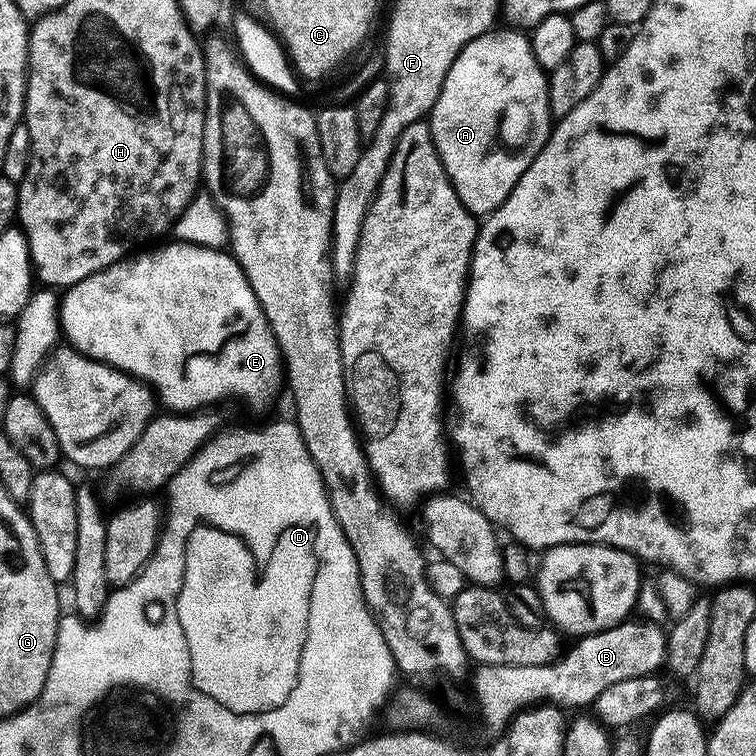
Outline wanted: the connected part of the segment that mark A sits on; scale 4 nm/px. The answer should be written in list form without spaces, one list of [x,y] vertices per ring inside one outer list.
[[[520,30],[496,31],[484,32],[458,53],[430,111],[432,141],[442,166],[460,201],[480,218],[487,217],[506,202],[518,178],[526,174],[530,162],[534,162],[542,150],[554,124],[554,117],[548,110],[548,76],[534,58],[531,39]]]

